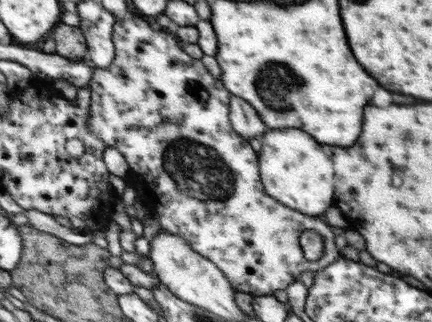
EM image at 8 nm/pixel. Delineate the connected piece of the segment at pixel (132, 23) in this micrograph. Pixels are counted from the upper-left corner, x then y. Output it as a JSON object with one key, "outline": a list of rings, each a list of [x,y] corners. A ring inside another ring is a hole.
{"outline":[[[126,17],[126,19],[117,21],[114,25],[114,43],[115,59],[112,65],[106,68],[95,68],[94,71],[93,80],[90,85],[93,102],[92,105],[90,105],[88,123],[90,128],[94,130],[94,134],[106,142],[106,147],[114,147],[124,154],[131,169],[144,181],[144,185],[148,185],[148,189],[154,191],[156,200],[161,198],[162,195],[164,195],[164,191],[166,191],[166,199],[168,199],[166,203],[172,203],[172,201],[176,201],[176,203],[188,203],[188,201],[194,203],[194,205],[166,205],[166,207],[162,207],[157,203],[152,207],[151,212],[153,216],[159,220],[162,231],[184,239],[199,255],[205,256],[206,259],[214,263],[217,268],[221,269],[235,291],[249,294],[251,297],[272,297],[274,291],[285,290],[290,283],[299,281],[298,277],[305,271],[318,272],[339,259],[340,254],[337,252],[334,243],[337,231],[332,229],[323,219],[294,211],[293,208],[286,207],[285,204],[278,203],[277,200],[272,201],[273,197],[264,193],[261,181],[258,181],[258,167],[260,165],[256,165],[256,155],[254,155],[254,151],[250,149],[250,145],[246,143],[246,139],[242,139],[242,136],[233,130],[232,123],[230,122],[228,91],[226,91],[226,88],[219,79],[214,79],[214,77],[210,76],[210,73],[208,73],[206,67],[204,67],[204,63],[202,63],[200,59],[196,59],[190,55],[189,52],[181,46],[182,41],[173,34],[172,30],[162,29],[160,31],[154,31],[154,29],[150,27],[150,23],[146,23],[144,19],[130,19],[130,17]],[[196,192],[203,195],[202,199],[200,199],[200,197],[194,197],[194,193]],[[307,230],[318,233],[323,242],[323,253],[321,257],[315,261],[306,260],[304,257],[304,249],[300,247],[300,236]]]}

